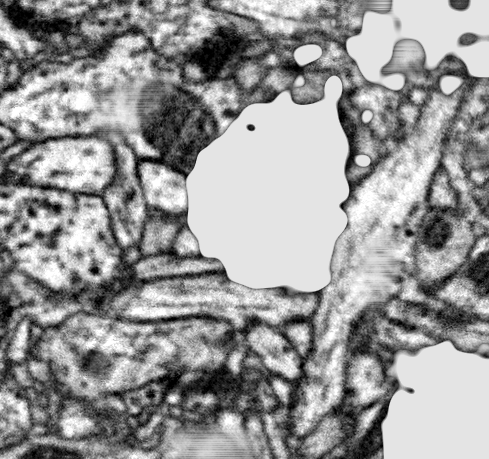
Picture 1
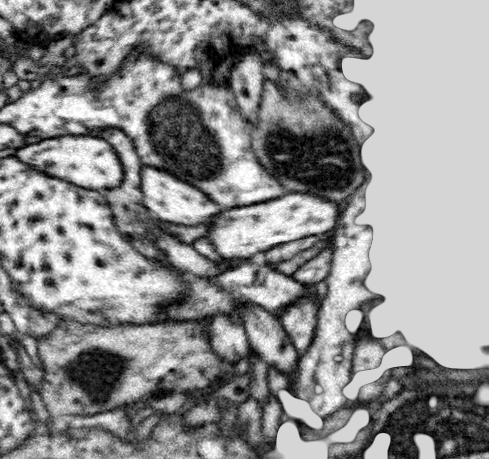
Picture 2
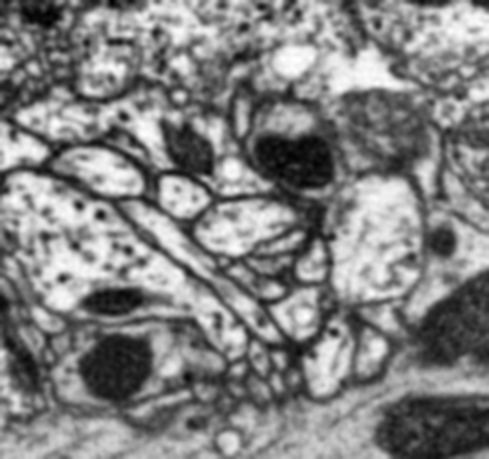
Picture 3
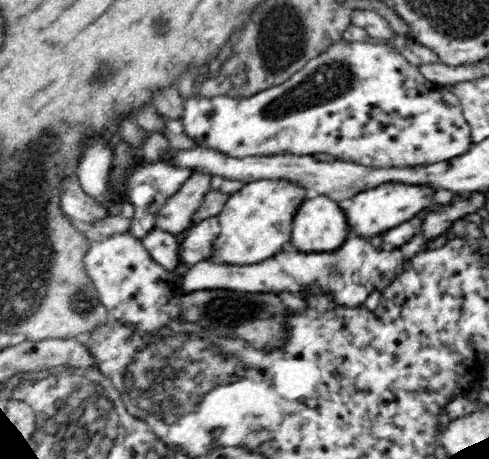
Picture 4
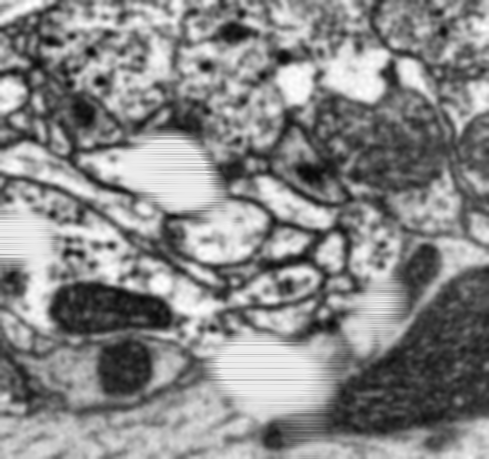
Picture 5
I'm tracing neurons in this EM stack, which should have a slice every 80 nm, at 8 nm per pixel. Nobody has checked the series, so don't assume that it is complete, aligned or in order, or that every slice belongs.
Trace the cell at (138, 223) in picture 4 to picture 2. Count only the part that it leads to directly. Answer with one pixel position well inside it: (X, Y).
(300, 320)

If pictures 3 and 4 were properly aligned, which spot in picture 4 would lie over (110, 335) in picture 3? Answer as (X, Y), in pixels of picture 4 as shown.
(305, 57)

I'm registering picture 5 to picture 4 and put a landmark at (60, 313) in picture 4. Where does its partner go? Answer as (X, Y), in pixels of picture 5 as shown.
(452, 256)

